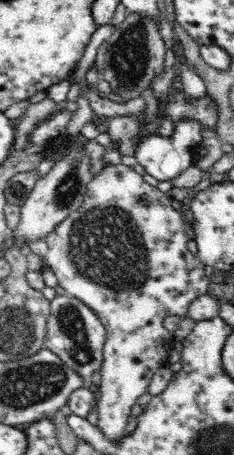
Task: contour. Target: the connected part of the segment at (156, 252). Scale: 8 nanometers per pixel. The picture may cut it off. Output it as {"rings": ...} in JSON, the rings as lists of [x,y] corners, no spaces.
{"rings":[[[111,165],[89,181],[79,210],[71,212],[47,239],[37,240],[28,247],[41,257],[43,270],[55,274],[66,294],[88,306],[105,327],[96,425],[107,439],[126,436],[125,426],[135,400],[147,394],[153,374],[167,364],[175,340],[174,335],[163,327],[163,320],[167,316],[187,316],[189,305],[205,295],[209,286],[210,278],[205,274],[204,264],[187,249],[190,238],[182,212],[173,209],[171,202],[164,192],[145,182],[133,168]]]}

